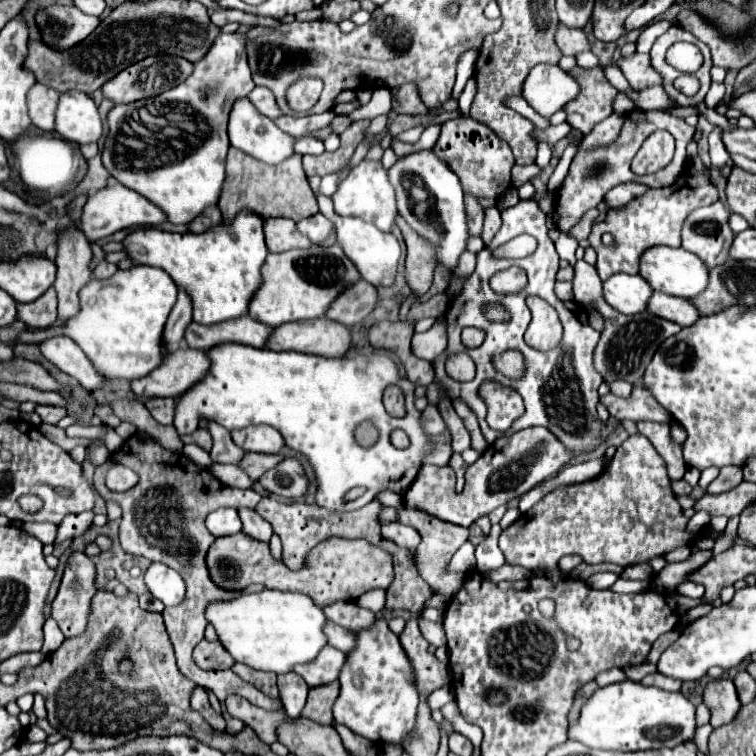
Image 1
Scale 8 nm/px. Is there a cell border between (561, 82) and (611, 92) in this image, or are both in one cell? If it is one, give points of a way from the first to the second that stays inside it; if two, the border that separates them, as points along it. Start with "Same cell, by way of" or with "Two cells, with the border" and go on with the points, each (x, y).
Two cells, with the border (563, 109), (570, 100), (574, 100), (580, 93), (579, 84), (567, 71)

